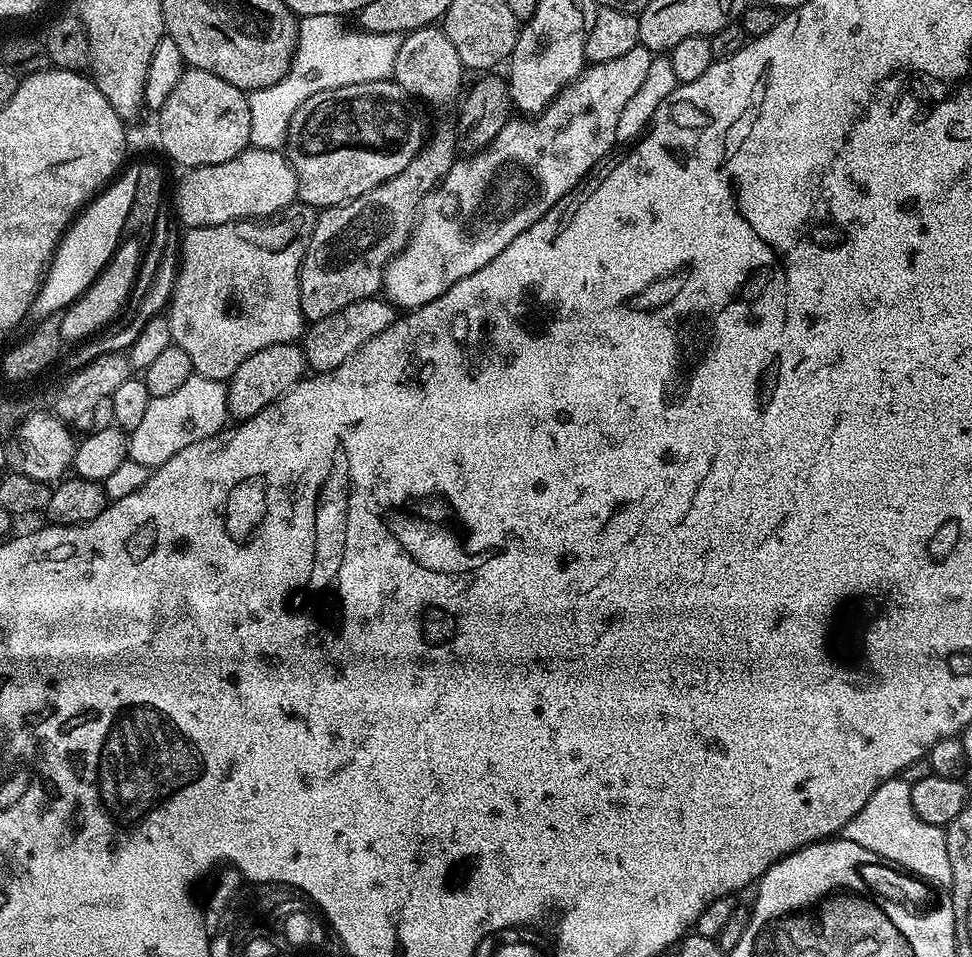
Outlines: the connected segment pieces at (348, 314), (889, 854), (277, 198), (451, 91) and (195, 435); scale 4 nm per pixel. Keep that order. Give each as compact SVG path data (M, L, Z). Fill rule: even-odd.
M373 298L354 302L338 310L338 314L330 314L321 320L311 321L302 337L307 367L313 373L332 372L338 366L342 366L342 362L346 362L346 358L354 354L354 350L370 342L370 338L382 334L382 330L386 330L386 326L390 326L396 319L398 319L397 309L389 304L387 299Z
M904 778L882 782L882 786L870 794L866 806L862 806L862 810L858 810L858 814L846 822L843 839L858 842L858 846L866 846L866 850L878 854L880 859L911 872L929 884L951 885L950 854L946 854L945 829L939 824L922 822L922 818L914 814L914 806L910 802L911 789L912 784L904 781Z
M245 148L240 156L230 158L230 162L218 162L214 166L193 168L183 173L180 185L176 188L176 212L184 223L185 229L205 228L229 224L235 220L255 220L272 216L288 208L297 199L296 175L288 164L288 157L283 151L271 148Z
M429 26L409 32L401 39L391 79L400 84L409 97L416 99L417 96L428 104L455 105L465 87L464 75L465 66L458 58L458 50L454 50L450 38L446 38L443 27Z
M194 374L182 382L174 394L152 397L138 430L129 435L128 459L148 469L157 468L162 462L174 458L178 450L186 450L186 446L194 446L194 442L202 442L202 438L224 431L229 420L227 387L221 381Z

